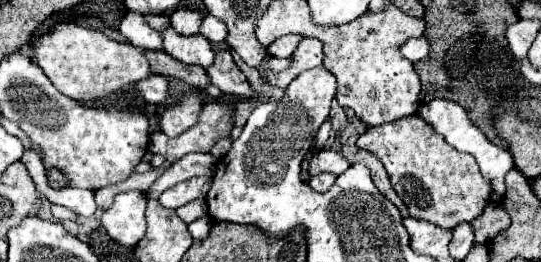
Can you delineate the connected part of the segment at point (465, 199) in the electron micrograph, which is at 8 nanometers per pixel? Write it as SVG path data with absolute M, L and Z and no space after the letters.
M418 115L368 127L358 137L356 145L374 153L382 161L390 185L406 203L410 217L414 219L422 219L444 229L454 229L464 221L474 221L490 201L490 189L480 177L474 157L450 147Z

